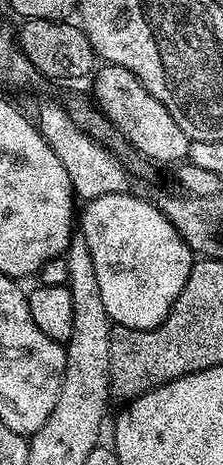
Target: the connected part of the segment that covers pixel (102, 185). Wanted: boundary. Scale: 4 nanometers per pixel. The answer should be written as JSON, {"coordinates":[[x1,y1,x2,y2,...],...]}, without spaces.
{"coordinates":[[47,101,40,107,39,114,34,114,33,120,45,143,53,147,53,155,61,159,65,172,69,174,71,189,80,202,101,199,101,195,121,195,132,192,130,171,123,167,122,163,103,146,103,143,76,124,66,104,58,105,55,101]]}

